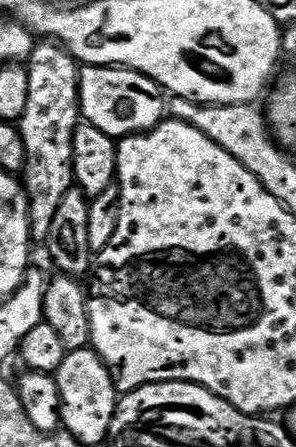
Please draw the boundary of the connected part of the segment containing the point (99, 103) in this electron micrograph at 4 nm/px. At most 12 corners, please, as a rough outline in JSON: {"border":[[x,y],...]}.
{"border":[[84,65],[84,123],[114,138],[167,116],[161,85],[134,68]]}

